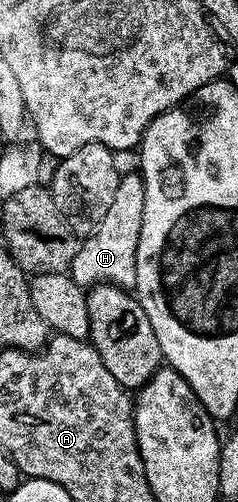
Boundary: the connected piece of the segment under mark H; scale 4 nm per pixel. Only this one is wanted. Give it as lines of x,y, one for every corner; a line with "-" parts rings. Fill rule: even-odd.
122,174
119,186
115,189
115,197
107,208
107,217
103,217
96,229
80,240
69,267
68,274
72,275
79,286
88,289
99,283
110,283
126,289
136,288
135,257
139,245
139,229
143,229
144,200
145,182
140,174

